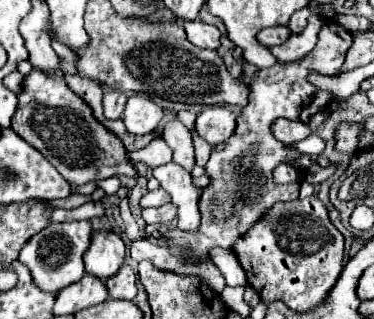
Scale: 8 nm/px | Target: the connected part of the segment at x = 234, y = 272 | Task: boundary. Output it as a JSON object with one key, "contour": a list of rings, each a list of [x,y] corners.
{"contour":[[[216,247],[216,249],[212,251],[212,261],[214,261],[214,265],[222,271],[228,287],[246,285],[246,273],[244,273],[242,265],[238,263],[238,259],[234,257],[234,253]]]}

